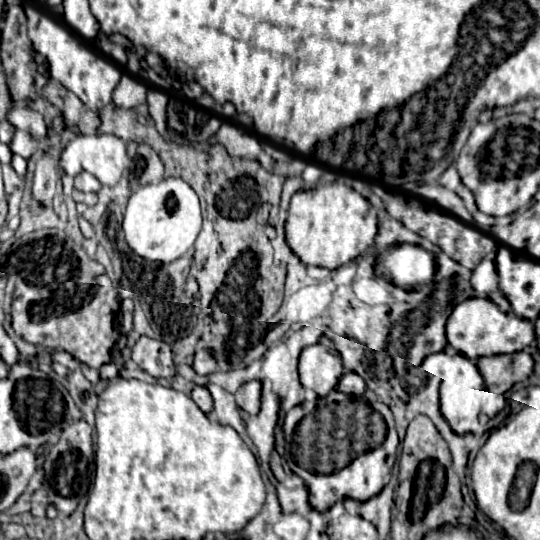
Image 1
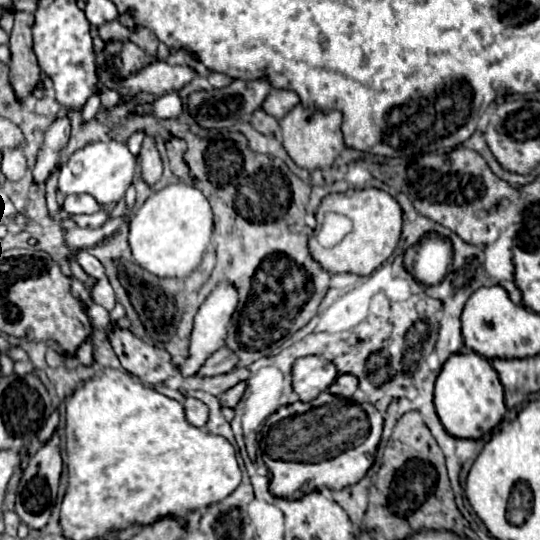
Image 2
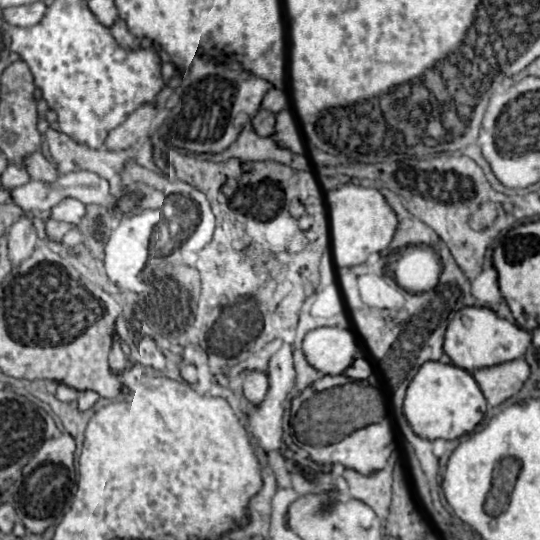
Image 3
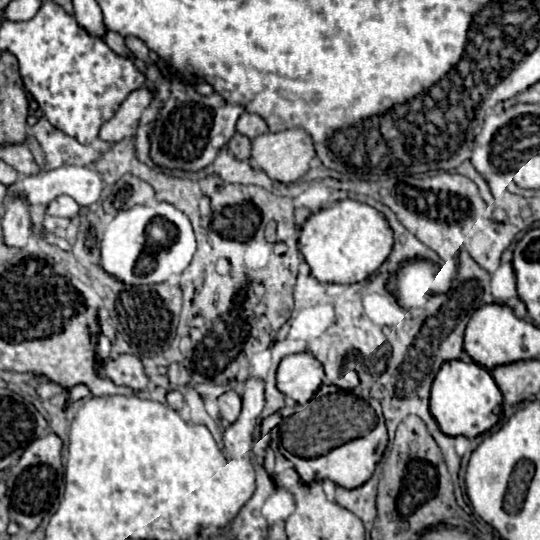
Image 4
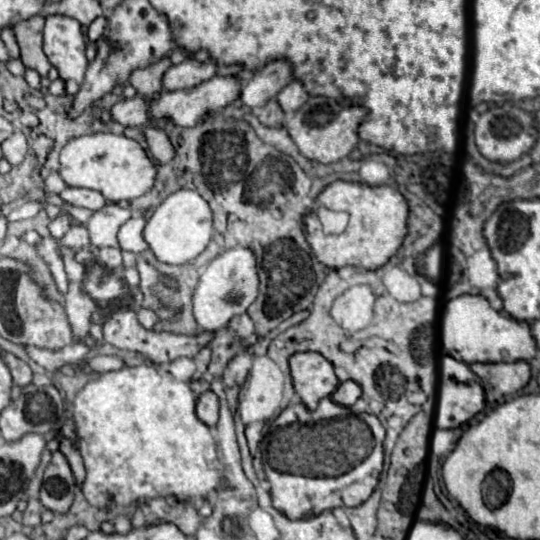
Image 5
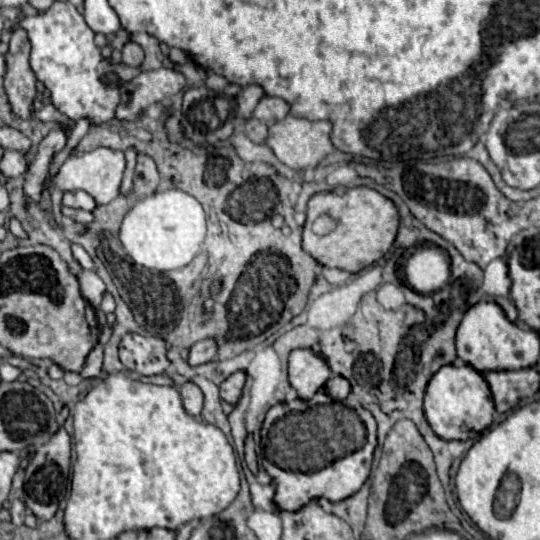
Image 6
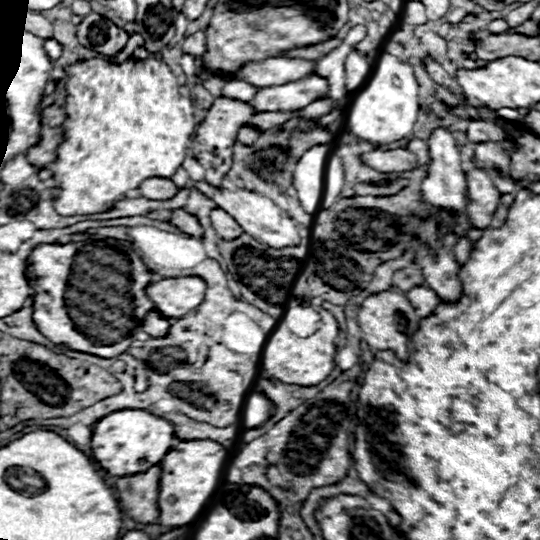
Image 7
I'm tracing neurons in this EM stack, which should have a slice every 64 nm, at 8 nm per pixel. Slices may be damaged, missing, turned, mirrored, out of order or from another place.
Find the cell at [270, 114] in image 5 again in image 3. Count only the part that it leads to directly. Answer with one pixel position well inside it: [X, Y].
[264, 122]

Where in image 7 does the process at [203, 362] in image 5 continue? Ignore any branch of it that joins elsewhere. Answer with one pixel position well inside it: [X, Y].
[255, 215]

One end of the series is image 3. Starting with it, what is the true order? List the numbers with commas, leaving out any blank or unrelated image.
3, 4, 1, 6, 2, 7, 5

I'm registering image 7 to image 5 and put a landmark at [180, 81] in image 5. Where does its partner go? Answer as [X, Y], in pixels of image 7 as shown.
[478, 197]

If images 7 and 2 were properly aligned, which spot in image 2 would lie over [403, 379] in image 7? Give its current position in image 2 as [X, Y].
[367, 107]

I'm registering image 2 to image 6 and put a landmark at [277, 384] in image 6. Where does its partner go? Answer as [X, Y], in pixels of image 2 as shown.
[281, 391]

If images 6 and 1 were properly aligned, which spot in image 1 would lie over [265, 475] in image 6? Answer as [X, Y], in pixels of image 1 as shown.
[290, 481]

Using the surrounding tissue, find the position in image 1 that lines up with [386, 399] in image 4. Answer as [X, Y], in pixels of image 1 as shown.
[394, 403]

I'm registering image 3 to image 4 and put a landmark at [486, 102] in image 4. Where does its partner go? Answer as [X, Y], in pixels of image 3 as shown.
[494, 81]

